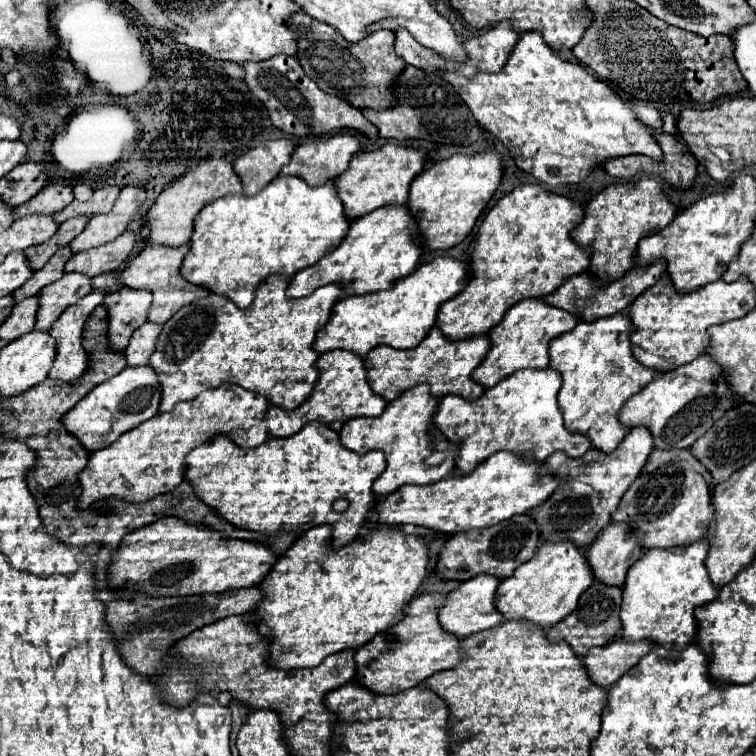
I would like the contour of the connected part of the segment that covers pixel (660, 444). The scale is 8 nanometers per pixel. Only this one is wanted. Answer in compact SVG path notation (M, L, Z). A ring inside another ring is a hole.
M700 355L692 363L656 375L642 393L636 393L622 405L618 421L630 429L646 427L654 437L656 449L688 449L714 425L714 421L734 407L732 391L724 383L722 375L720 365L716 365L708 355Z

